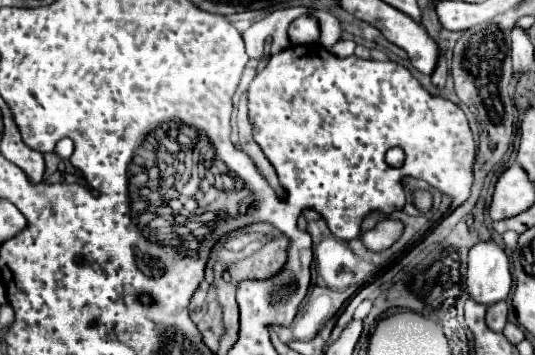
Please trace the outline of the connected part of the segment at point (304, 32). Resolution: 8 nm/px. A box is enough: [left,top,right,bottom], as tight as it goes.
[288,16,318,44]

